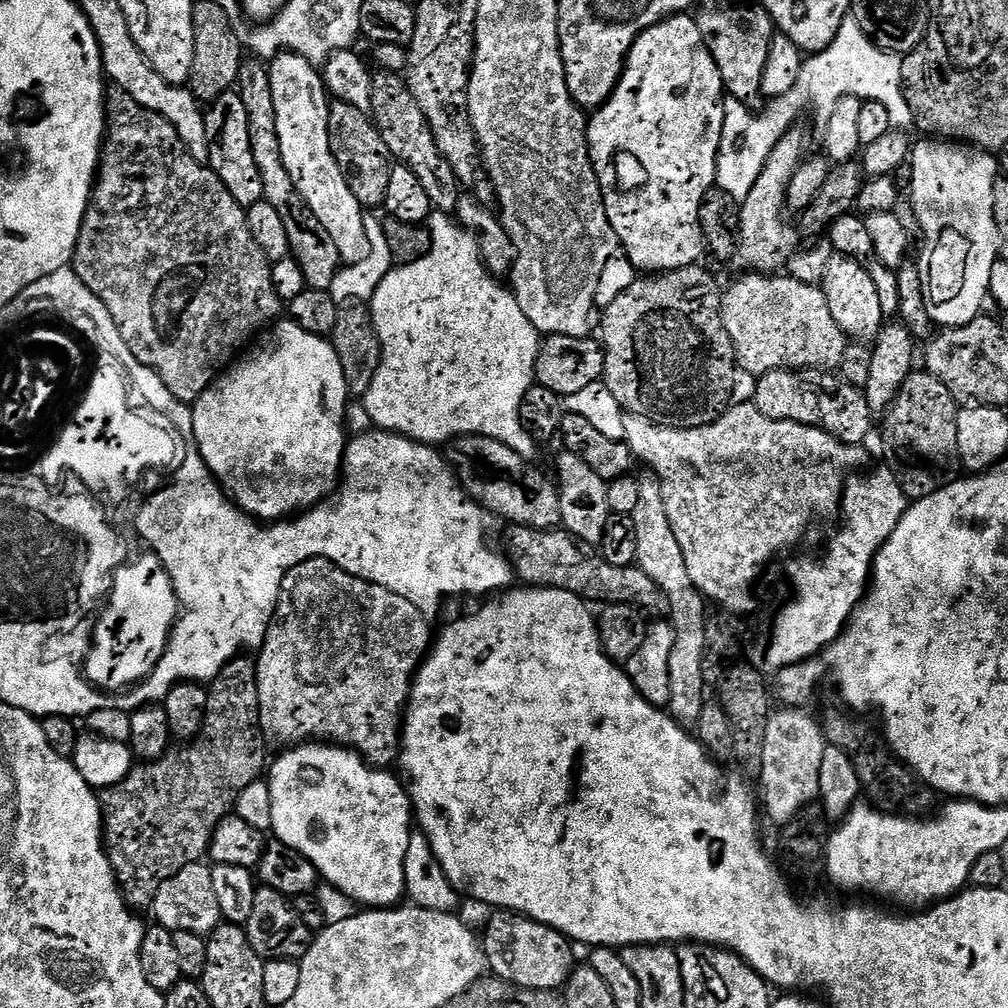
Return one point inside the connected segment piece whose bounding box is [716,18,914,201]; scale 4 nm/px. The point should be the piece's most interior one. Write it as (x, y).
(853, 65)

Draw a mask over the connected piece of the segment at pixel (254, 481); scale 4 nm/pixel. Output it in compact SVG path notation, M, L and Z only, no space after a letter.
M291 318L281 319L267 333L267 336L268 341L264 341L264 338L257 339L231 367L221 371L216 381L196 399L195 404L191 405L190 412L192 412L192 436L196 439L195 451L199 452L201 458L206 462L209 473L216 477L221 488L248 515L256 517L261 522L279 522L306 512L309 508L315 508L317 504L329 499L335 493L338 481L342 476L346 447L344 411L348 408L350 393L346 386L346 374L342 370L342 362L338 358L335 348L325 337L315 336L302 330L302 326L298 326Z

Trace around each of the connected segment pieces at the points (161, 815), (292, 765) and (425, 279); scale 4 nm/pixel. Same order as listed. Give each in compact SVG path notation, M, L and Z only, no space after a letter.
M213 687L204 729L194 742L180 746L177 752L169 750L160 760L133 767L125 780L99 793L100 811L104 814L104 846L129 908L151 909L162 882L174 878L178 870L199 864L207 857L212 835L226 817L233 815L238 794L265 775L264 744L266 737L260 728L256 687L236 688L233 692Z
M305 742L299 746L289 747L281 752L284 753L273 764L271 761L270 775L266 780L270 790L270 798L272 799L270 802L270 814L272 815L271 835L275 839L281 840L286 846L298 850L298 854L310 858L310 862L316 867L317 873L323 879L325 876L342 895L349 896L352 900L357 900L360 906L367 906L372 910L383 910L399 905L406 896L404 890L404 883L406 882L406 874L404 873L406 850L410 846L410 838L414 831L412 800L408 797L408 790L404 787L401 777L393 774L391 771L373 766L359 751L337 746L332 742Z
M440 210L433 211L430 217L432 245L428 247L428 253L414 262L393 267L392 271L382 278L381 284L371 298L372 325L376 327L376 333L380 339L380 365L374 374L374 382L370 382L370 390L366 390L366 394L362 398L364 412L376 423L373 425L377 429L396 432L399 436L407 436L417 444L441 446L440 444L446 443L445 445L447 445L464 436L489 436L510 446L510 450L514 450L519 456L532 458L538 444L524 433L524 427L520 421L520 407L522 398L526 398L526 390L534 387L542 334L530 322L530 318L526 318L526 314L522 314L522 306L518 306L516 295L505 285L503 288L500 285L503 283L488 272L488 268L480 256L477 237L461 227L451 215L449 216L443 216Z

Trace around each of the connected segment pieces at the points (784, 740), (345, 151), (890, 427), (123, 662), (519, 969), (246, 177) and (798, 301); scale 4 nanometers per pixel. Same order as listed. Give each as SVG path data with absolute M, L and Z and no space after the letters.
M784 706L773 711L766 726L762 772L758 781L762 808L778 826L785 826L808 804L819 797L818 773L822 767L822 754L826 747L821 721L800 706Z
M336 100L328 110L328 133L330 150L335 154L338 166L346 178L346 186L350 186L360 207L365 210L379 209L386 198L386 189L390 186L394 161L386 142L382 142L382 134L373 117L348 105L346 101Z
M927 370L911 372L883 420L884 456L888 459L885 461L900 479L909 501L926 498L957 479L956 468L961 467L958 454L958 401L938 377Z
M139 555L110 589L110 602L94 624L85 679L104 692L119 692L141 683L156 668L168 644L180 607L172 581L164 580L157 558Z
M496 910L482 932L484 958L491 975L519 988L554 992L563 989L578 960L572 953L573 941L558 930L521 916L518 912Z
M239 91L223 92L218 99L207 105L204 121L206 122L206 142L208 143L207 165L214 174L234 194L234 202L238 202L247 210L264 198L262 190L262 174L254 162L254 154L250 150L250 121L246 119L246 106L242 106Z
M744 274L741 280L736 280L729 288L723 289L720 313L726 326L726 334L730 334L730 342L734 346L739 371L749 372L752 378L783 368L839 369L842 354L849 343L830 314L822 288L807 285L787 274Z

